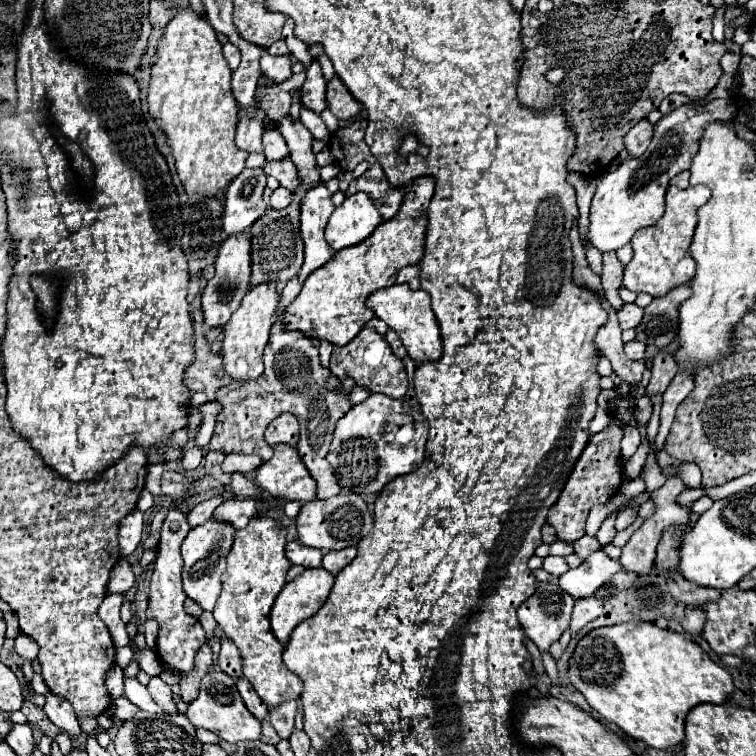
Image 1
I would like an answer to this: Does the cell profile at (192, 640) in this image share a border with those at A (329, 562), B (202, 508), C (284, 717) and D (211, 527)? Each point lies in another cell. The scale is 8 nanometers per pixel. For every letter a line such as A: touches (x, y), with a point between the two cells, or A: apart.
A: apart
B: touches (187, 521)
C: apart
D: touches (181, 578)

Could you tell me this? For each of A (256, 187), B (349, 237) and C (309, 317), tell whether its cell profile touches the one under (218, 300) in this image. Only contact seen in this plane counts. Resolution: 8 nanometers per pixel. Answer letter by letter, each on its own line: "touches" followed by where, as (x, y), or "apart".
A: touches (235, 233)
B: apart
C: apart

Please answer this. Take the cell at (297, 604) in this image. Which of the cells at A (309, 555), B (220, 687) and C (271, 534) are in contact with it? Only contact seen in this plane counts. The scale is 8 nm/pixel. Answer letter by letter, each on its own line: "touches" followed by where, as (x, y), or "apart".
A: touches (313, 567)
B: apart
C: touches (269, 617)

